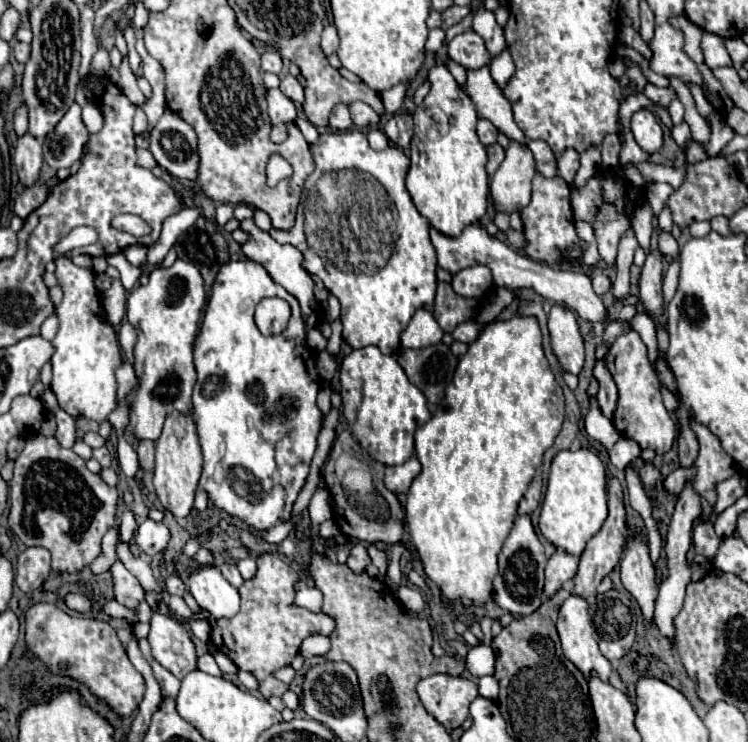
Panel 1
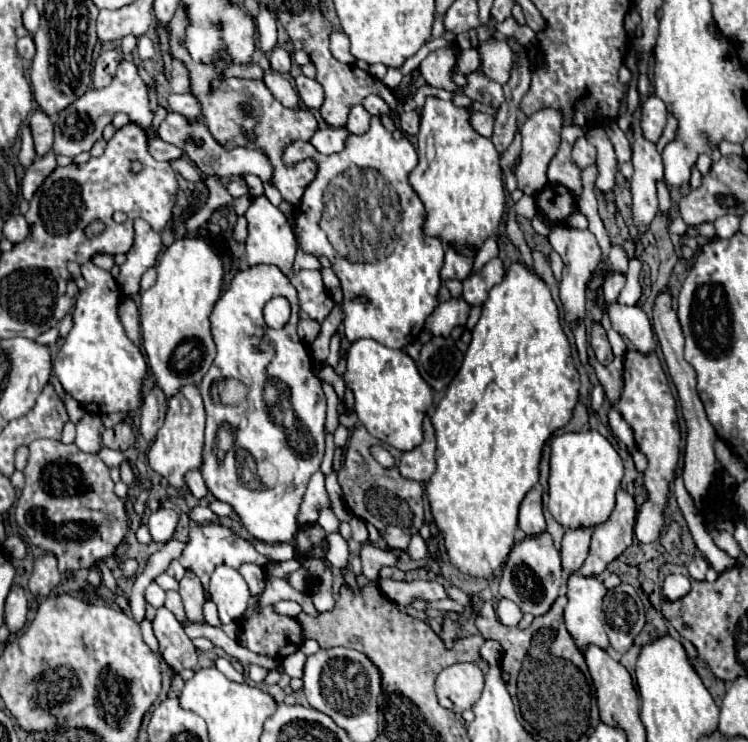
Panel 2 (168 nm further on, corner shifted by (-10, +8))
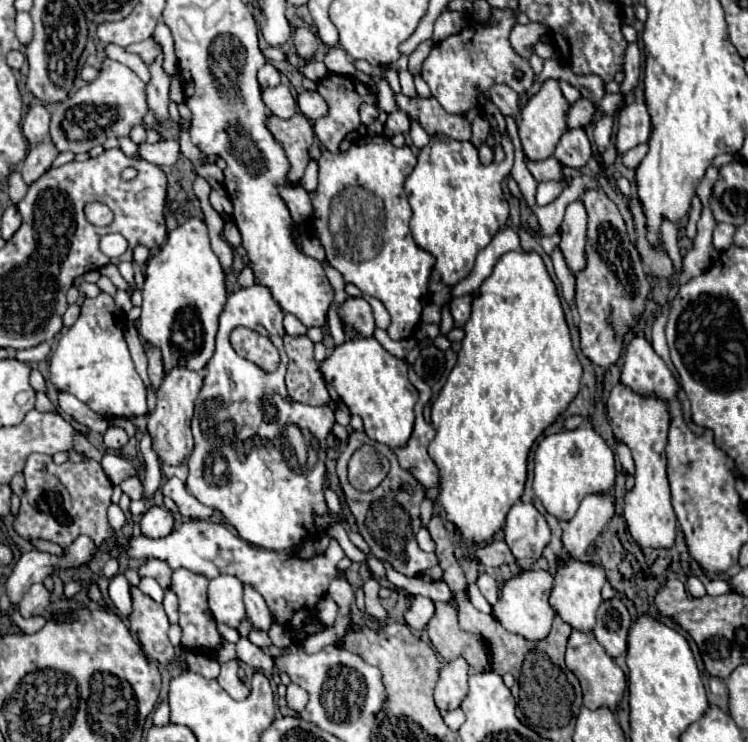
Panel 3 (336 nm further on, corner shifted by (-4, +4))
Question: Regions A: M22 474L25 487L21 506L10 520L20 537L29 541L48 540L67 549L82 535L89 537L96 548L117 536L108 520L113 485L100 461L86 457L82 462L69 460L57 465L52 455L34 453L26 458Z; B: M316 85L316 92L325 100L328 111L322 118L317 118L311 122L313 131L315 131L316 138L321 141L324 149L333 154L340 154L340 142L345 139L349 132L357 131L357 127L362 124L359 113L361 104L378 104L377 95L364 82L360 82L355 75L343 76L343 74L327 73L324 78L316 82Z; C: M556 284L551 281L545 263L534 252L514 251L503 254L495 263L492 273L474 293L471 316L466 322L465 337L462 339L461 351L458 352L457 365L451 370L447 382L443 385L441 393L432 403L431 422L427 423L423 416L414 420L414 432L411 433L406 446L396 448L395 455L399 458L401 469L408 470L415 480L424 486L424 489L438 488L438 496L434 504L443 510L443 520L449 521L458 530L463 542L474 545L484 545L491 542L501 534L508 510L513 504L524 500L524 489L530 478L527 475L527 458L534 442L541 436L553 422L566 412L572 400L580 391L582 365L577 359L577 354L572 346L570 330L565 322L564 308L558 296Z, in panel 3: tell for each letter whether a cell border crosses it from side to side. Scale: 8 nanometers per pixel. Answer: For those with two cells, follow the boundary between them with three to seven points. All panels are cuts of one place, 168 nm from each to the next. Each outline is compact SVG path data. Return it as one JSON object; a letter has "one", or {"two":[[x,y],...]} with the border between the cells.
{"A":"one","B":"one","C":{"two":[[431,423],[435,433],[427,446],[427,453],[439,474],[438,487]]}}

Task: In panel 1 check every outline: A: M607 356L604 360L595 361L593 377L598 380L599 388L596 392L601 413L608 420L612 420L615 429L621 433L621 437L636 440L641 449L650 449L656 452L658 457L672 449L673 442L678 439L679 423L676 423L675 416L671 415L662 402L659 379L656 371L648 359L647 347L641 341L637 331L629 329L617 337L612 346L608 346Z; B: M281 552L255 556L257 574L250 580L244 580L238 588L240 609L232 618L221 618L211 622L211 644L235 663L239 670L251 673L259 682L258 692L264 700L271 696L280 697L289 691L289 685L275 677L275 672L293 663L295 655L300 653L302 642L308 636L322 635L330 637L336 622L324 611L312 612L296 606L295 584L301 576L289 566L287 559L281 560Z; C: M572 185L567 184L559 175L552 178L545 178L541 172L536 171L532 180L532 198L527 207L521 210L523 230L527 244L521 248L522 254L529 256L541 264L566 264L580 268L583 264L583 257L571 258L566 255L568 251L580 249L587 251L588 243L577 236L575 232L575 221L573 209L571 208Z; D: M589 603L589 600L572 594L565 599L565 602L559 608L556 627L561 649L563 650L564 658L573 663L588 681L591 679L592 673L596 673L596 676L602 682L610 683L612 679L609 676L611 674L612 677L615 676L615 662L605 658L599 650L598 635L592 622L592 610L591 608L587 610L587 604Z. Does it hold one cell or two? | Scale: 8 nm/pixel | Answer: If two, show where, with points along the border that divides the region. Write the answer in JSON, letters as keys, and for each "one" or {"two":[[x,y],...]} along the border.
{"A":{"two":[[604,360],[617,389],[617,403],[612,419]]},"B":"one","C":"one","D":"one"}

